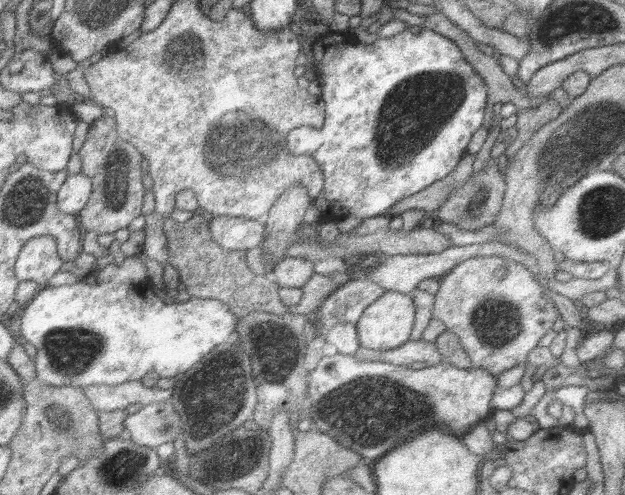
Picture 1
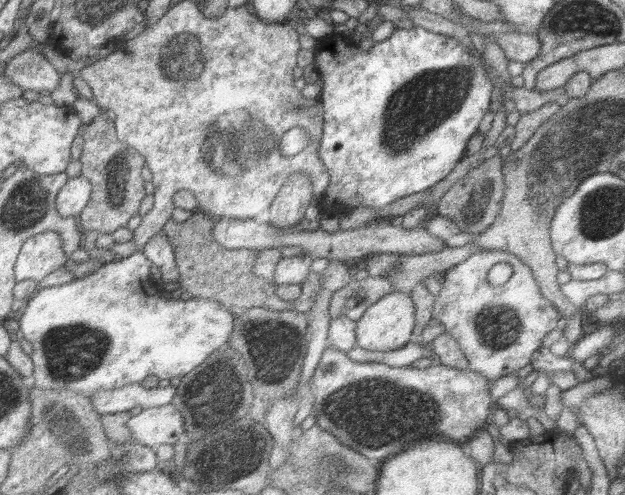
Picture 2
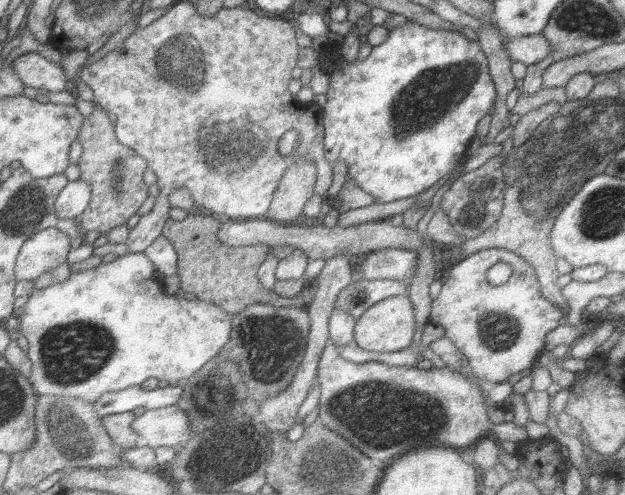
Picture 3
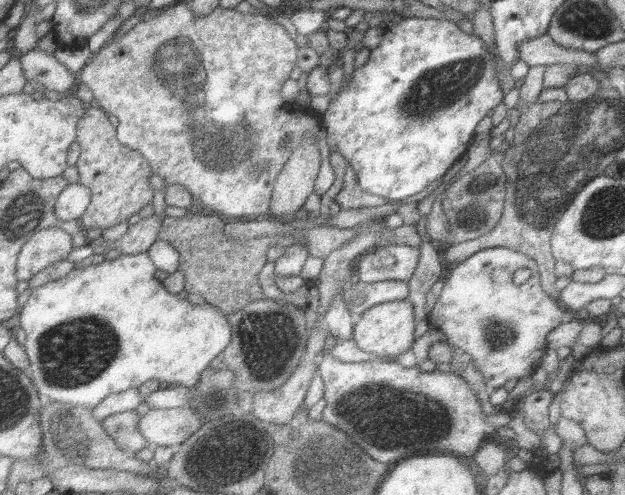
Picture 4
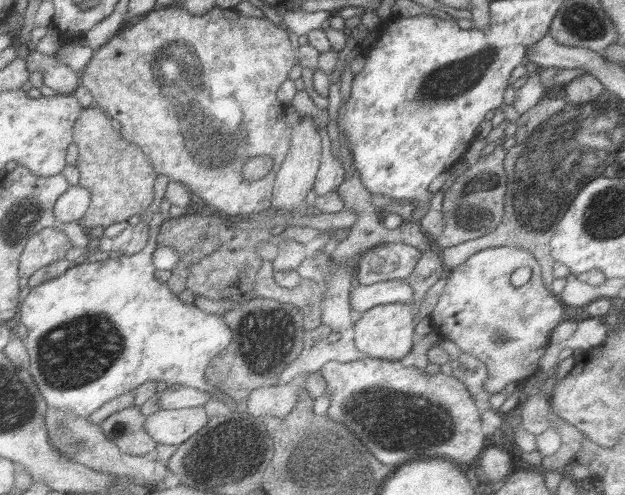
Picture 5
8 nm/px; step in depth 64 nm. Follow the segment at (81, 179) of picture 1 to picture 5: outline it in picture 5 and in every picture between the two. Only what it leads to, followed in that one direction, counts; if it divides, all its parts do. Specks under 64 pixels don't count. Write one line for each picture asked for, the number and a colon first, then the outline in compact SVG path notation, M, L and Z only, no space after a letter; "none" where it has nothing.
2: M83 174L79 178L71 178L69 184L59 194L59 212L65 218L81 218L89 202L93 200L93 184Z
3: M85 180L69 182L69 186L61 192L57 200L57 212L65 220L75 220L87 212L91 202L93 202L93 188L89 182Z
4: M81 182L71 184L59 196L57 216L63 220L63 224L75 222L75 220L85 216L85 212L89 210L91 204L93 204L93 190L89 186L85 186L85 184L81 184Z
5: M79 184L79 186L71 186L69 192L61 196L55 214L61 220L61 224L75 224L75 222L83 222L91 206L93 206L93 194L89 192L89 188Z

